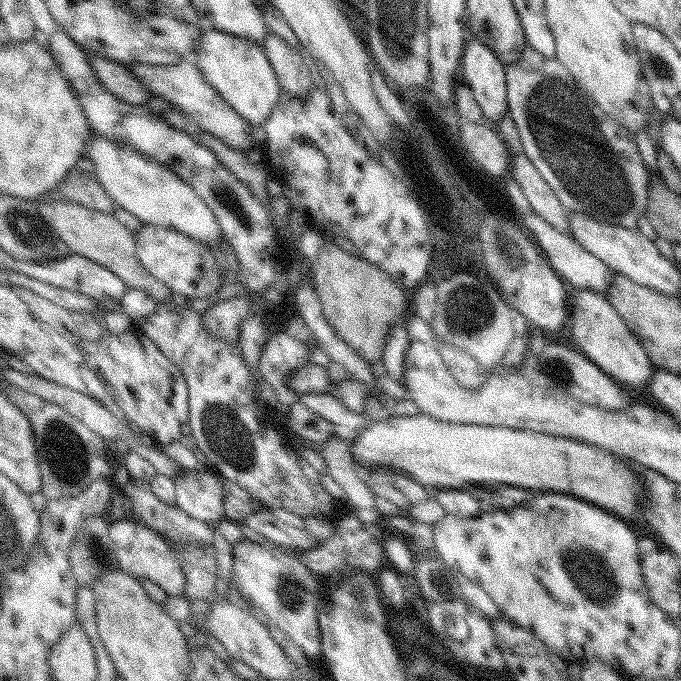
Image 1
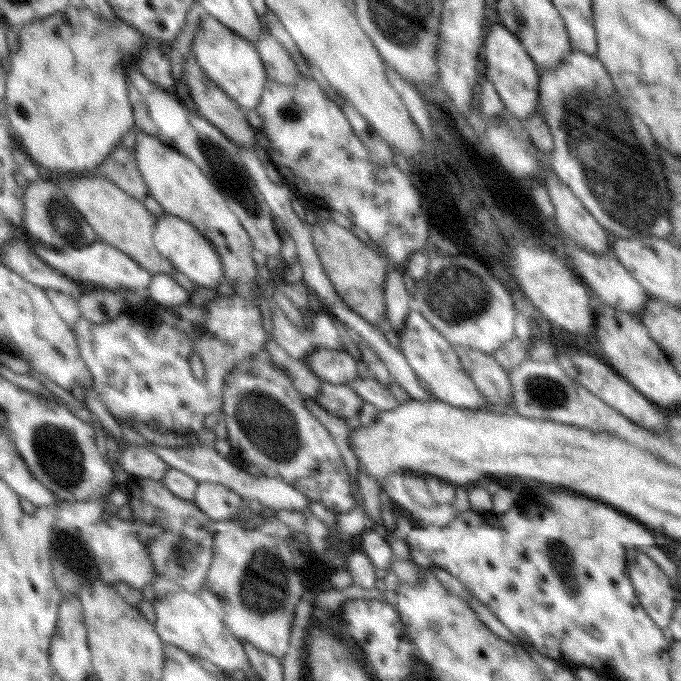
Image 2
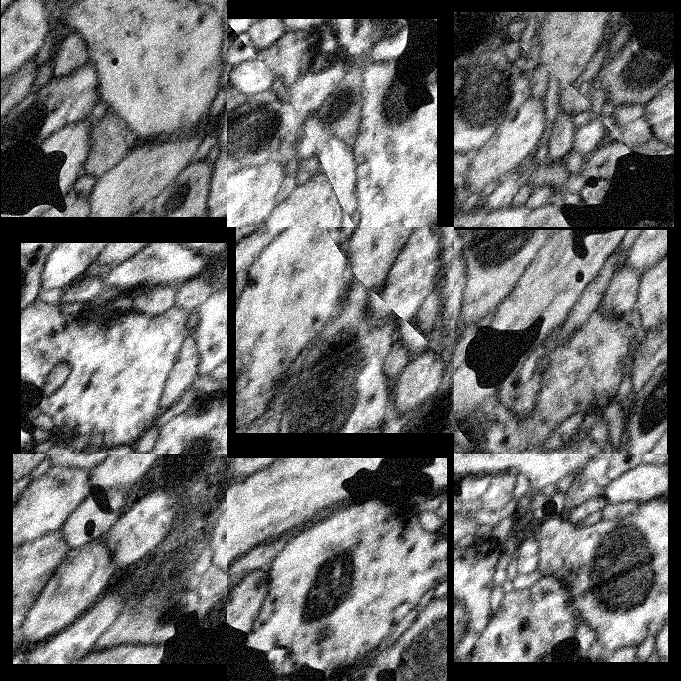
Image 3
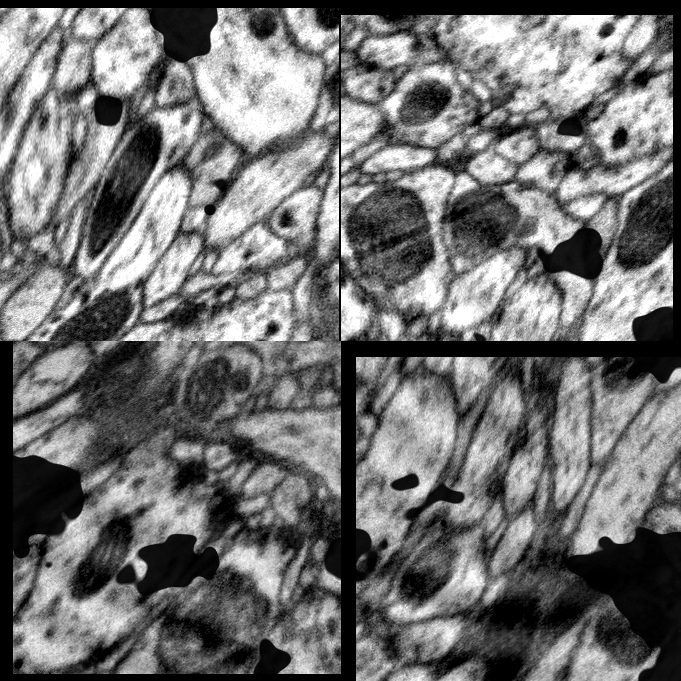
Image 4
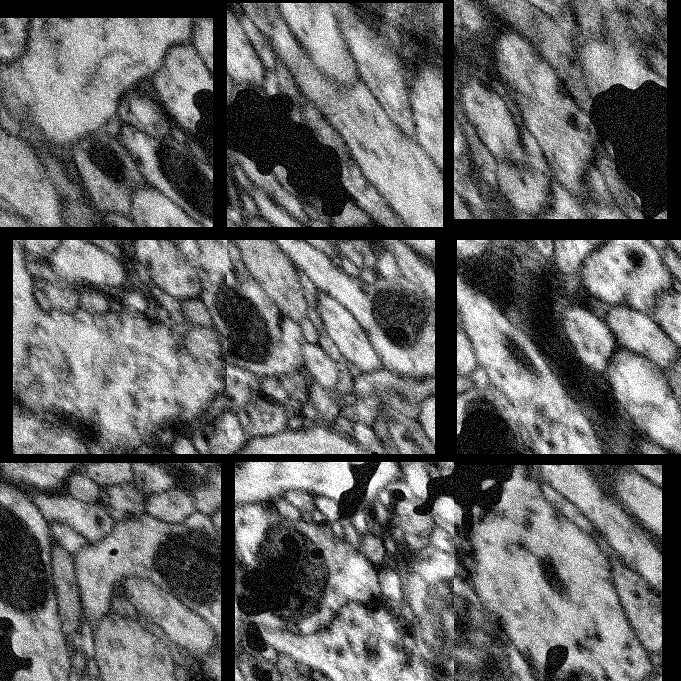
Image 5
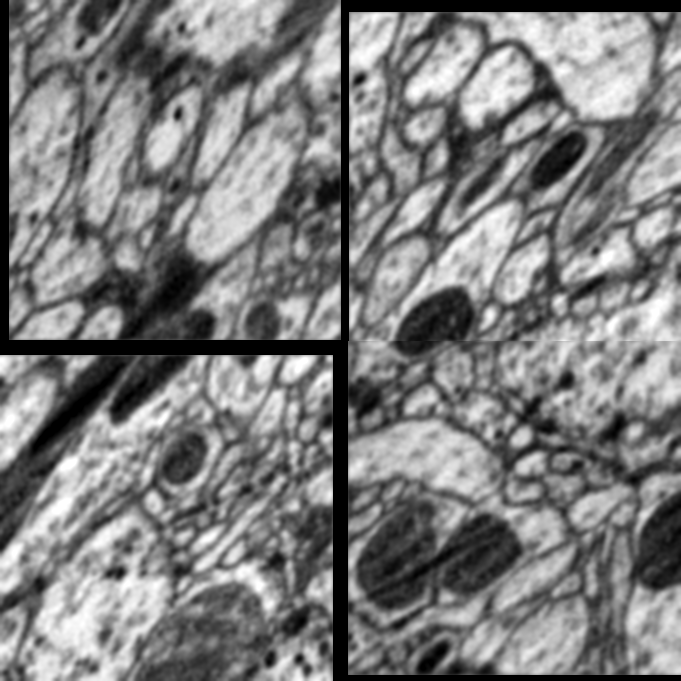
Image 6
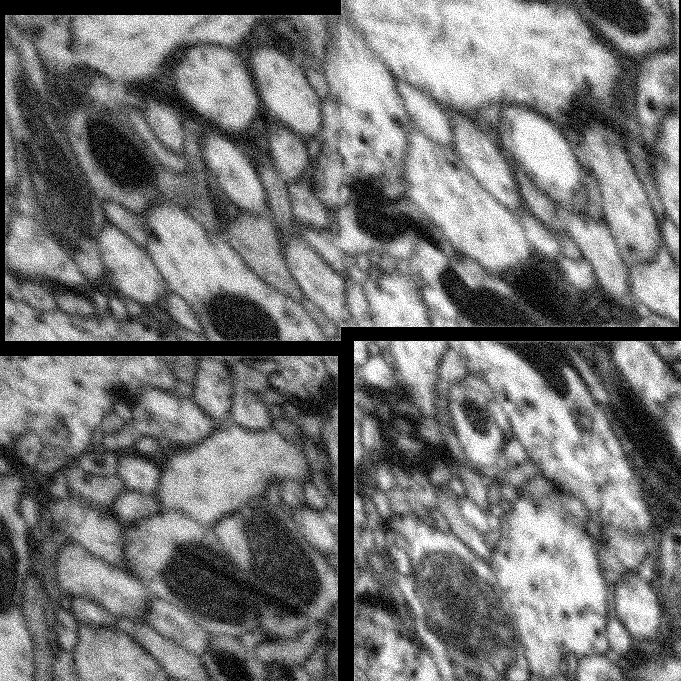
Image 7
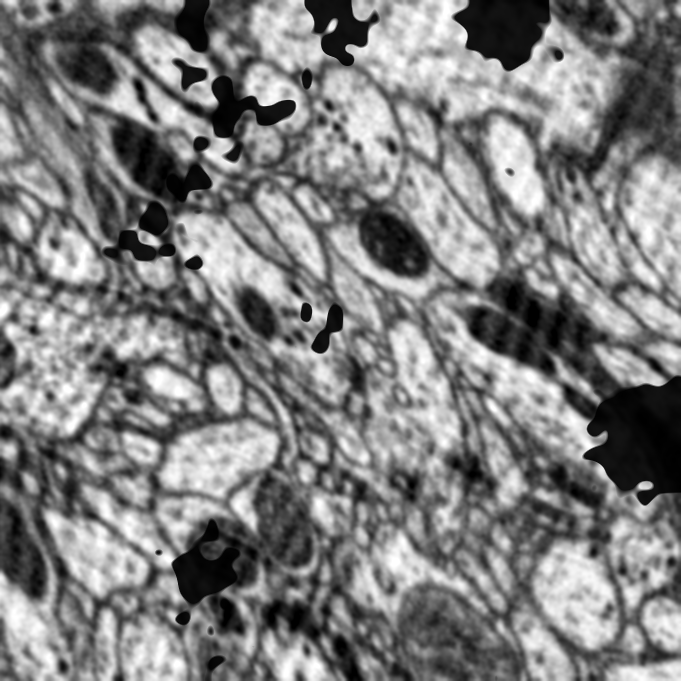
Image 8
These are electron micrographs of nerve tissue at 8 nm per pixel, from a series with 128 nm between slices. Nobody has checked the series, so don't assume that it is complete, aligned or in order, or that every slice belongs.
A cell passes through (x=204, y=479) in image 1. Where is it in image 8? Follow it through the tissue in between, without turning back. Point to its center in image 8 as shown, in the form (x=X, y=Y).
(x=136, y=490)

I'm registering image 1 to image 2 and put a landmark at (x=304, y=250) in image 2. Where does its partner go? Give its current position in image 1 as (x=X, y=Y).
(x=296, y=273)

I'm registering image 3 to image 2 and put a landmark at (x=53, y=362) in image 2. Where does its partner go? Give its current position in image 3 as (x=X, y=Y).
(x=201, y=364)

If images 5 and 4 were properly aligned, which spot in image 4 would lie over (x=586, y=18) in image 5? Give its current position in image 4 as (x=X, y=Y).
(x=441, y=398)

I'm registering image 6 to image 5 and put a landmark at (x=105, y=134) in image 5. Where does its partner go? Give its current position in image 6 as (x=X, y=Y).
(x=574, y=130)

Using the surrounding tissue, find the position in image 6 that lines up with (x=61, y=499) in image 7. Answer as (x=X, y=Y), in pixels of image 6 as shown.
(x=603, y=491)

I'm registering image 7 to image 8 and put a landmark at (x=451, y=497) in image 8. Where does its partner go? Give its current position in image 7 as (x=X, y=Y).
(x=443, y=482)

